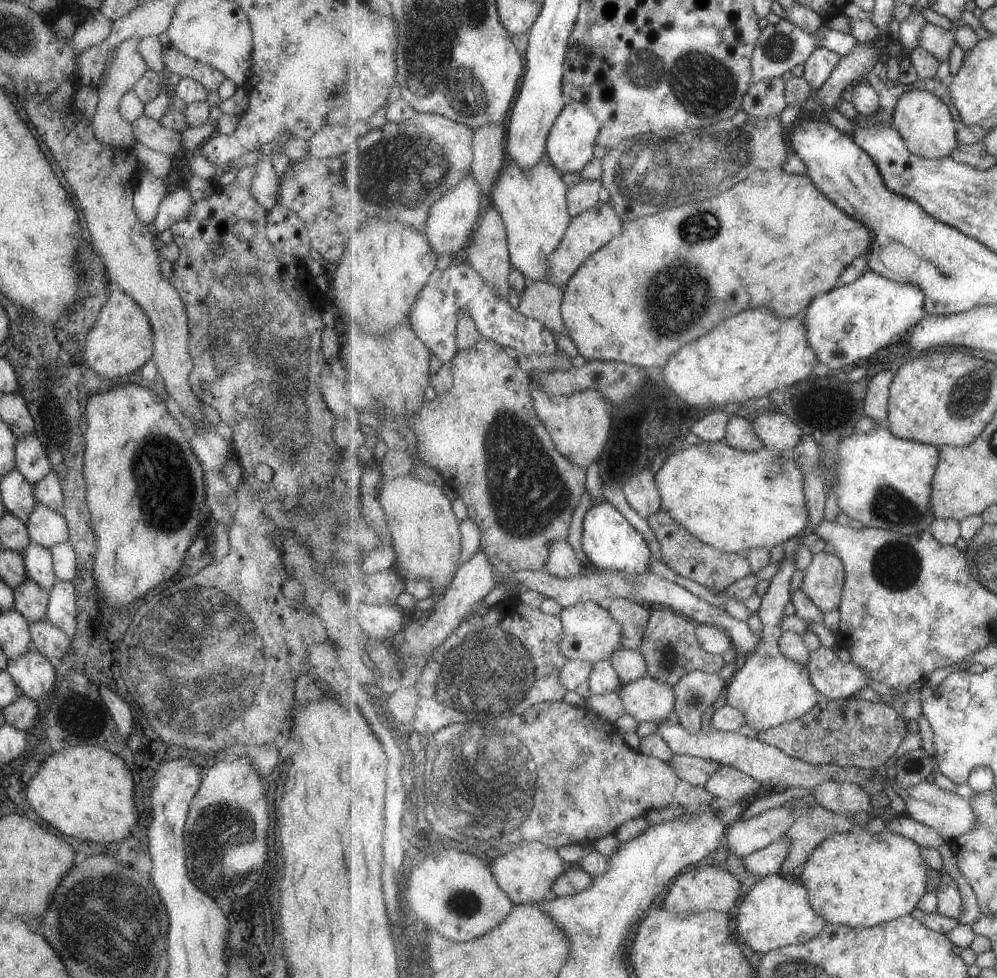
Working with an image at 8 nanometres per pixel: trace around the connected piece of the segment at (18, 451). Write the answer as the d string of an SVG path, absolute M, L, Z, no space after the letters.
M34 433L17 438L13 450L15 469L29 484L36 484L51 470L45 450Z

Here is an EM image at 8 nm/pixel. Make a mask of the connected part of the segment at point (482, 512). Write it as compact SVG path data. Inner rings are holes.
M487 338L479 340L477 344L474 344L471 348L468 349L461 349L458 351L458 354L455 355L455 358L451 362L452 371L454 374L454 385L449 392L446 392L442 395L437 395L437 398L434 398L432 401L425 401L423 403L422 409L417 415L412 415L411 420L407 417L407 420L410 421L410 428L413 430L413 438L417 440L417 452L419 454L419 458L423 461L425 465L431 466L439 472L443 478L444 482L448 484L463 500L463 502L467 505L467 516L470 519L473 519L481 529L482 539L481 539L481 548L485 551L490 558L490 561L494 564L497 572L501 573L503 576L513 576L518 572L526 571L526 570L534 570L534 571L541 571L543 568L546 568L546 564L548 563L548 558L550 555L550 546L557 541L565 541L567 536L569 536L569 526L571 526L571 520L573 520L573 512L575 512L575 508L579 506L579 502L581 502L581 498L583 498L583 494L585 494L585 482L587 482L587 472L585 471L586 468L580 467L576 465L573 461L568 459L557 447L554 443L553 437L549 429L546 427L546 424L538 417L538 412L534 407L534 396L532 393L532 375L526 374L521 370L521 366L517 364L517 360L511 358L507 352L505 352L504 346L501 346L499 343L495 341L488 340Z

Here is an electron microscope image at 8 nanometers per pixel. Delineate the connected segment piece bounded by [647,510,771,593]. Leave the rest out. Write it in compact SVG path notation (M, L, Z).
M659 511L648 516L647 522L661 546L661 561L680 576L689 578L707 589L724 593L734 582L763 570L771 562L770 549L759 547L740 553L726 553L699 540L688 528L670 515Z

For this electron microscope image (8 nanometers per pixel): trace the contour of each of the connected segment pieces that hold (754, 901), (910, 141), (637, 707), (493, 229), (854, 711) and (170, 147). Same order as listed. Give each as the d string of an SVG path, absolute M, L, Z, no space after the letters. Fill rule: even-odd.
M777 872L757 881L742 898L737 912L737 934L746 945L766 955L781 947L805 944L814 939L829 924L811 906L809 891L803 882L795 882Z
M913 89L901 95L897 103L891 126L906 140L907 148L926 159L942 159L961 145L958 139L959 126L949 106L935 94L923 89Z
M646 674L619 689L626 712L639 722L661 723L676 710L674 687Z
M488 204L484 205L483 214L479 218L475 232L472 233L469 246L464 252L463 258L494 288L503 299L509 296L510 274L514 266L510 259L510 244L501 213L495 206L491 208Z
M821 699L801 718L752 734L768 745L779 747L789 756L816 764L838 763L844 767L876 769L894 760L897 748L907 736L907 720L886 703L875 704L865 699Z
M144 115L130 123L134 140L155 152L175 156L181 148L181 134L163 127L158 120Z

